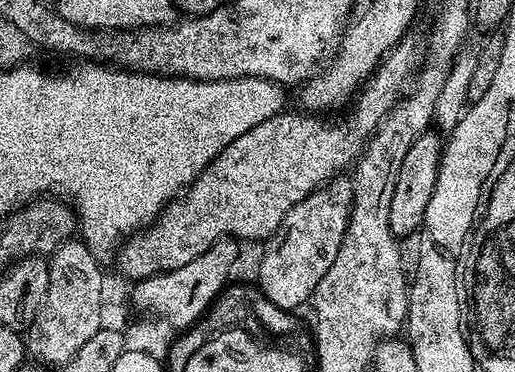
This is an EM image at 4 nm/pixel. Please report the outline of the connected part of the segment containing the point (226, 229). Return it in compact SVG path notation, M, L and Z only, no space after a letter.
M413 36L401 38L392 49L382 57L382 63L374 69L370 79L362 85L356 97L353 99L352 105L349 107L350 115L347 118L334 118L338 116L319 116L314 112L297 112L298 114L289 114L283 112L272 116L268 120L264 120L260 124L256 124L256 128L252 128L248 132L244 132L244 136L236 136L236 140L232 140L232 144L228 144L207 164L202 173L195 178L192 185L181 196L168 202L166 207L162 209L161 214L146 227L145 230L139 230L138 233L130 235L116 251L116 259L118 258L118 270L124 277L129 280L137 280L140 278L151 278L154 274L163 274L169 270L176 268L184 268L184 264L196 260L196 256L200 256L200 252L208 252L208 248L212 248L212 244L216 244L224 237L231 237L235 240L243 240L242 238L259 238L265 240L272 237L276 232L276 228L280 228L280 220L284 220L284 216L288 216L288 212L292 212L292 208L296 204L300 204L300 200L304 200L304 196L308 196L313 190L318 190L325 184L331 182L334 178L339 177L343 172L349 171L354 163L358 161L358 157L365 150L367 142L374 134L375 128L386 119L386 114L397 102L409 91L417 73L424 65L424 42Z

